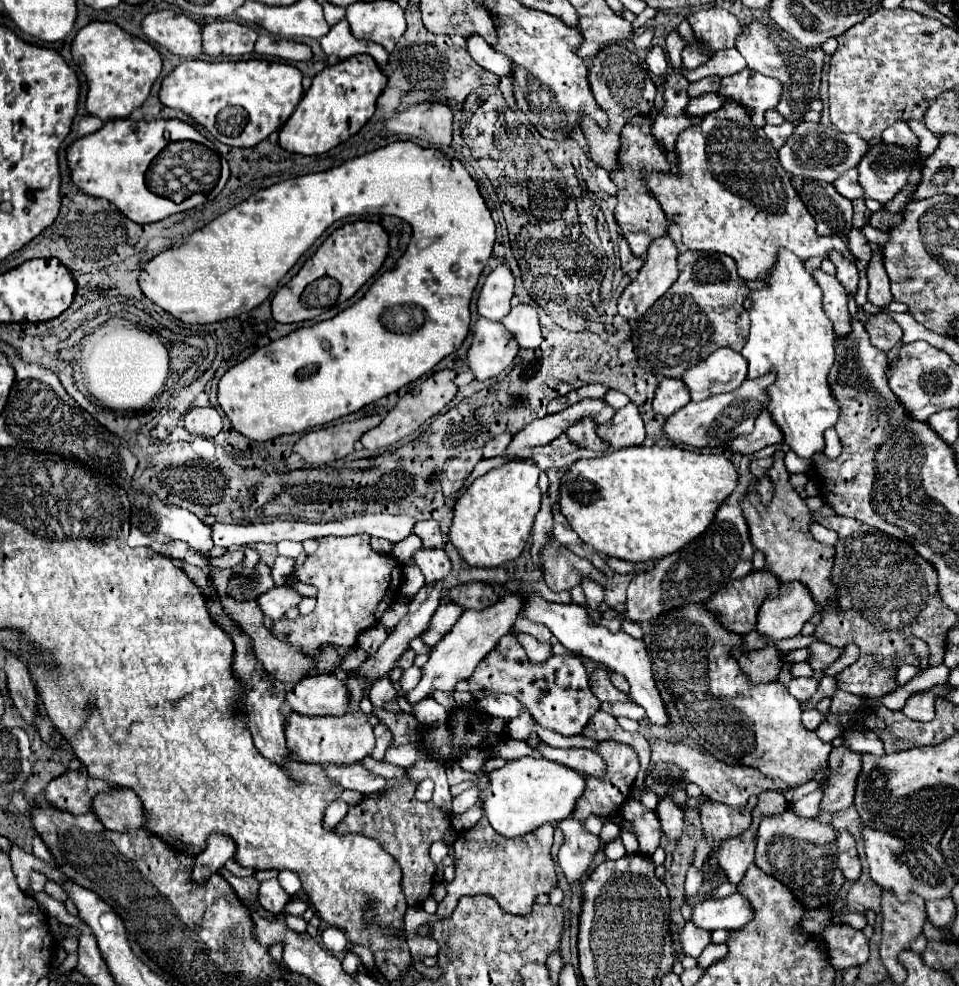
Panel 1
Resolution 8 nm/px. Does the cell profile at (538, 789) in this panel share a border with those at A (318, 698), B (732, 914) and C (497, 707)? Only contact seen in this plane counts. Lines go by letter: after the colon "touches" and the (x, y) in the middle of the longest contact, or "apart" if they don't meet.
A: apart
B: apart
C: apart

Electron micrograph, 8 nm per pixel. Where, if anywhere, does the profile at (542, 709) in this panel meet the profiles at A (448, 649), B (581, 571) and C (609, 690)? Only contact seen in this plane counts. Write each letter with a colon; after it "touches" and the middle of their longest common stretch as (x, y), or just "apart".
A: touches (487, 653)
B: apart
C: touches (593, 691)

